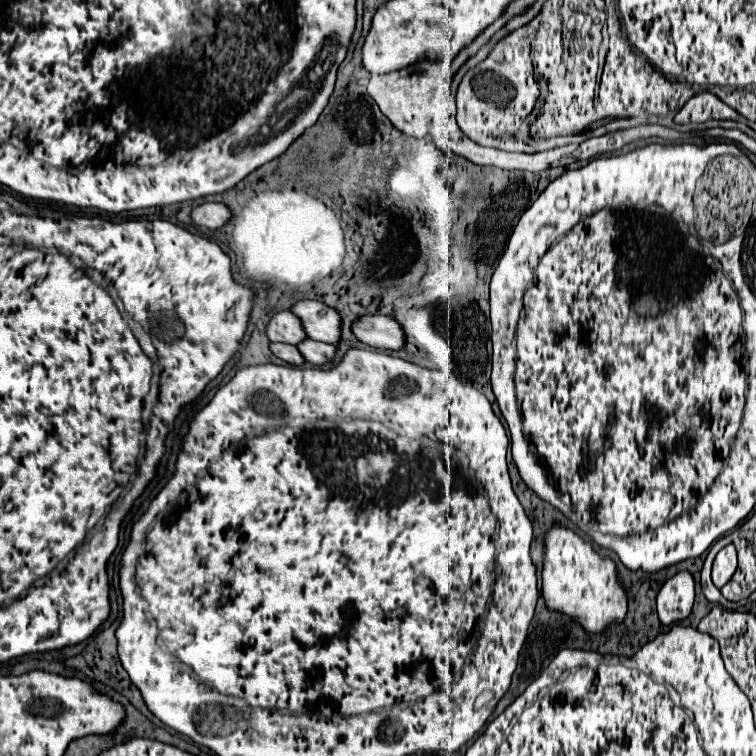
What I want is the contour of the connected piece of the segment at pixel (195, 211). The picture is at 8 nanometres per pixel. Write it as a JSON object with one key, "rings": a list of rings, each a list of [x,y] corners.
{"rings":[[[206,202],[202,206],[192,208],[190,220],[196,226],[202,226],[202,228],[220,228],[230,220],[230,212],[228,212],[228,208],[224,204]]]}

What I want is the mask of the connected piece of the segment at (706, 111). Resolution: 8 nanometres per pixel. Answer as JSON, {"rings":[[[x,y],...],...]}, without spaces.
{"rings":[[[700,92],[692,96],[684,108],[674,116],[676,124],[702,124],[706,120],[738,120],[746,122],[736,110],[726,106],[718,96],[712,92]]]}

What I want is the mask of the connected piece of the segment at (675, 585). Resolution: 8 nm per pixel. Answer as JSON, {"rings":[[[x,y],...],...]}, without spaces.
{"rings":[[[678,572],[658,592],[658,616],[662,624],[674,624],[692,612],[694,578],[690,572]]]}

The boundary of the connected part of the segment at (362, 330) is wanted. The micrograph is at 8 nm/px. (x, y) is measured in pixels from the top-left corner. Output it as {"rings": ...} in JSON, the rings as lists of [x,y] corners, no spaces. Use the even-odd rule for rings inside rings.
{"rings":[[[360,316],[352,324],[354,336],[372,348],[400,350],[404,346],[404,332],[390,316]]]}

